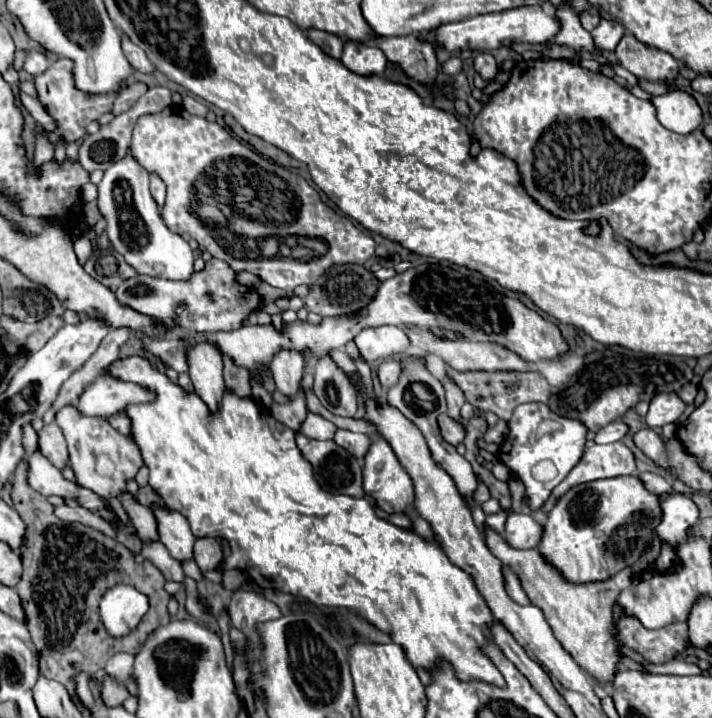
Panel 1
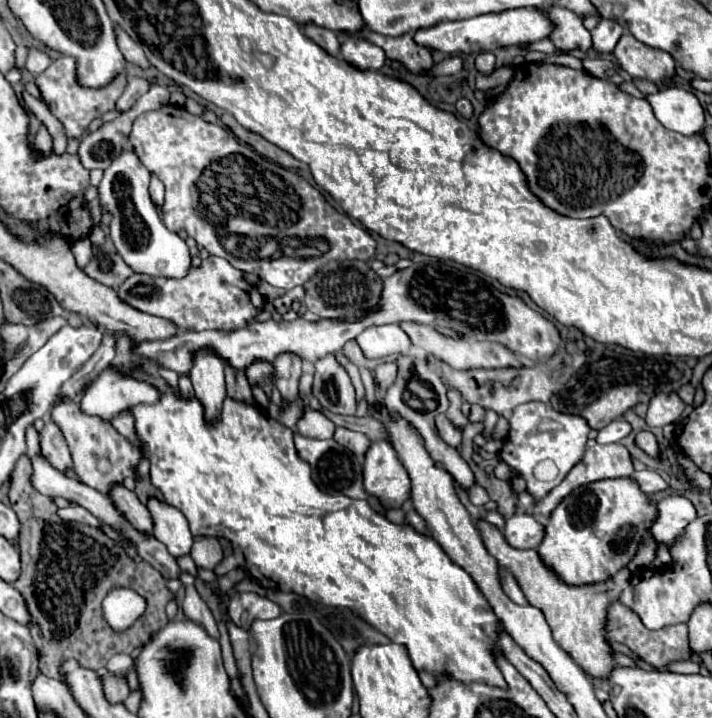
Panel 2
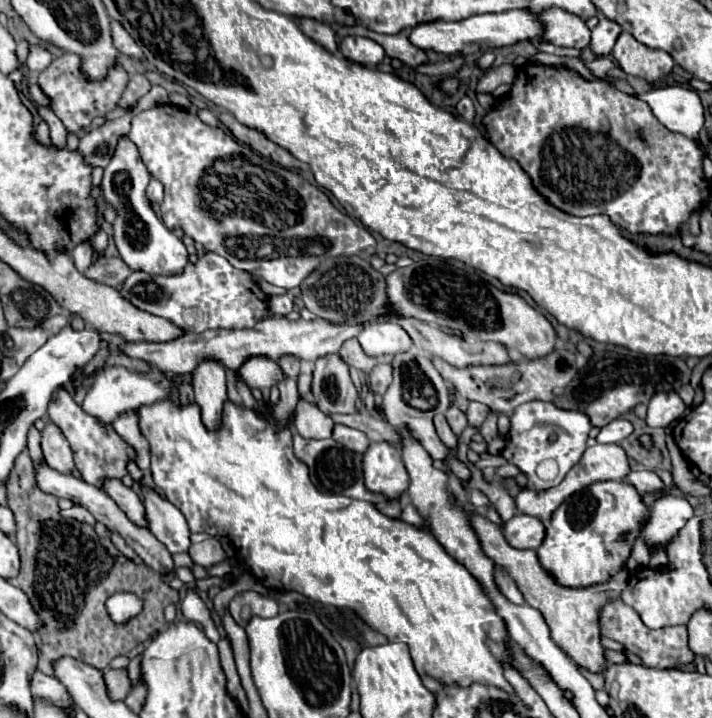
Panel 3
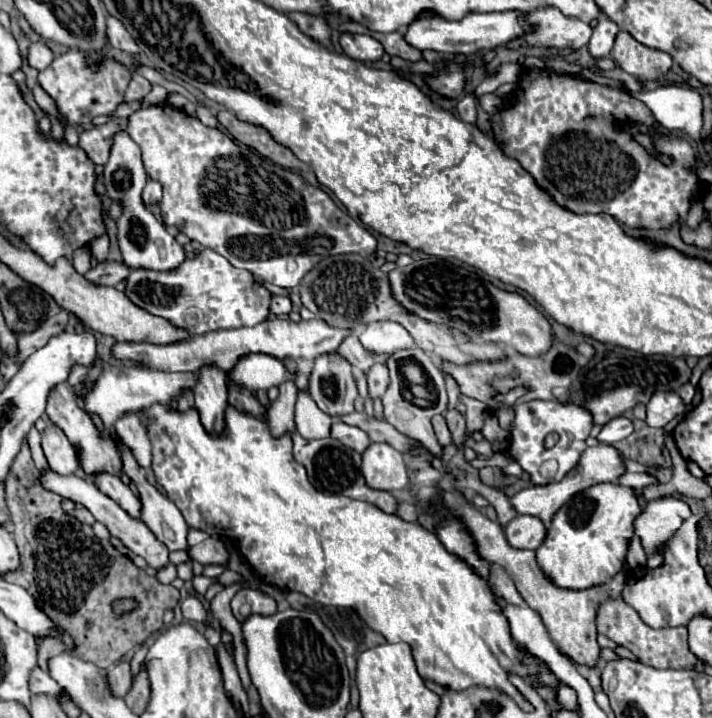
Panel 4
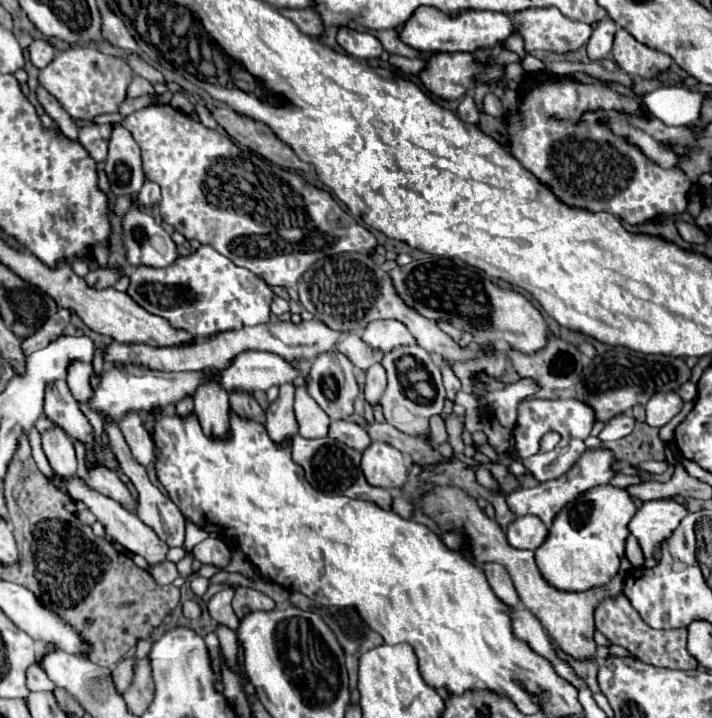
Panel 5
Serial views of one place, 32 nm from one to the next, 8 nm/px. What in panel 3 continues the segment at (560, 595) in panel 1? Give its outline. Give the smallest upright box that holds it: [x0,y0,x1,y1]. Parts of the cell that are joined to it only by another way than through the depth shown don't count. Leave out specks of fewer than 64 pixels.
[468,512,626,672]

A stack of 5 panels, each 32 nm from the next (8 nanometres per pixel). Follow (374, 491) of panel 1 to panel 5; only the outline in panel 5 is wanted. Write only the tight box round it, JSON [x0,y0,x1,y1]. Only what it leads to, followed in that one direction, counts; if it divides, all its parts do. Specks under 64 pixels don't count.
[362,442,408,488]

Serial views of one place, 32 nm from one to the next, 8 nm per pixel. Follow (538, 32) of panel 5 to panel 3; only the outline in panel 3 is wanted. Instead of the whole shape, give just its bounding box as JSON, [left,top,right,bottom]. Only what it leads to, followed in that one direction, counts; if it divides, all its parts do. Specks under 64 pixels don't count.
[536,8,590,50]

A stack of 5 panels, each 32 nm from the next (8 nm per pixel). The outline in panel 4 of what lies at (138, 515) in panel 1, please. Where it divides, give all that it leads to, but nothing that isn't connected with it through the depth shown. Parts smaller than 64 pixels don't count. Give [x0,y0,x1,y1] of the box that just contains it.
[92,472,140,518]

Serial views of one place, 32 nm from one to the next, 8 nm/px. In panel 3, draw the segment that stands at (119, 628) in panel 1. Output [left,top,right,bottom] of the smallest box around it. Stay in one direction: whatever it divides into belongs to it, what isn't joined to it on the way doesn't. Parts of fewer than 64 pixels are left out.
[106,592,142,624]

